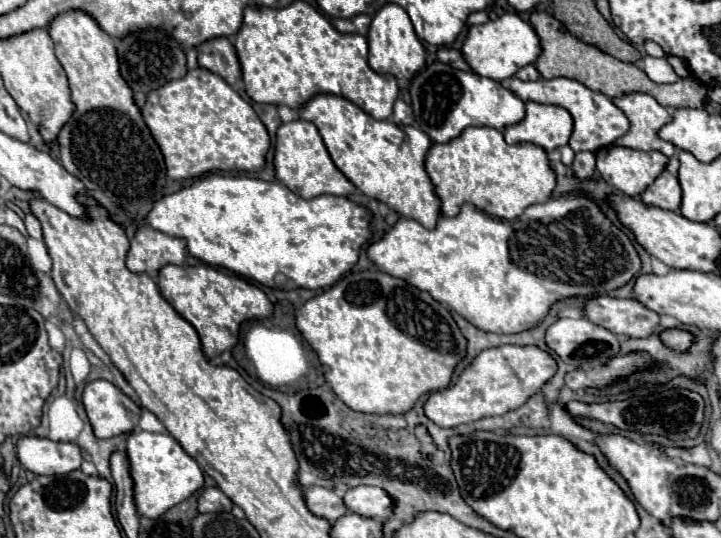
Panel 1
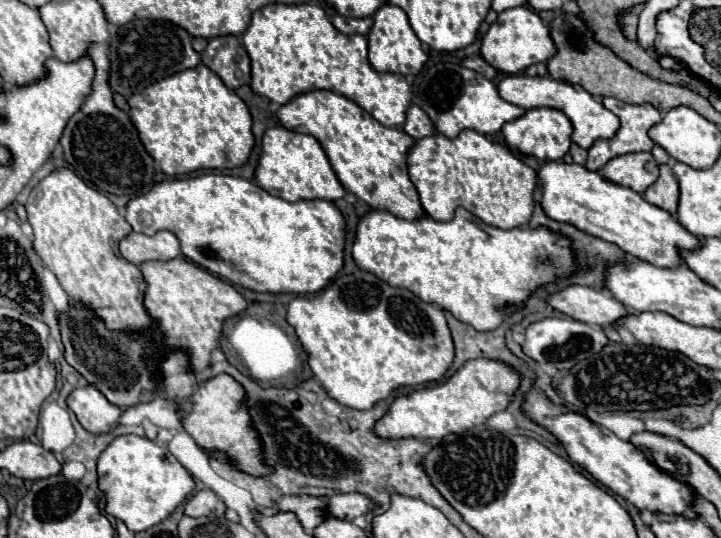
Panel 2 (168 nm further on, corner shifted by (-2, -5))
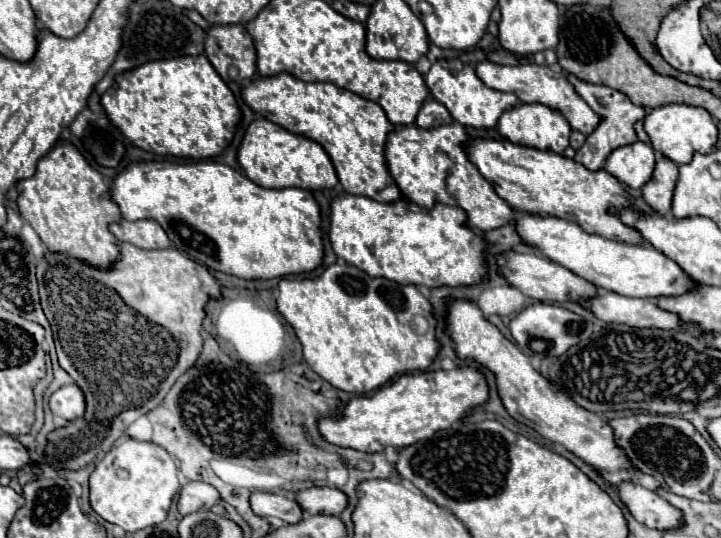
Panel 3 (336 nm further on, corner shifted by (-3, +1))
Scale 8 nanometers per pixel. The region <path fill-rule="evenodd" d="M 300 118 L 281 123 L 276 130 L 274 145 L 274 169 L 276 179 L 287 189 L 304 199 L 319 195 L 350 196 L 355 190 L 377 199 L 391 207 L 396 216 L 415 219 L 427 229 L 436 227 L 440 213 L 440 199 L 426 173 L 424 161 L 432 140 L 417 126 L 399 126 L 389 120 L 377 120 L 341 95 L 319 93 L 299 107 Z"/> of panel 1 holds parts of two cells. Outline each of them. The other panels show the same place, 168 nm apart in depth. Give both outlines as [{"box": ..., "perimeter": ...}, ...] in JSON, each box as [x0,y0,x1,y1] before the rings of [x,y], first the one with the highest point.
[{"box":[299,93,440,229],"perimeter":[[[319,93],[314,98],[306,101],[299,107],[300,119],[314,123],[318,132],[324,140],[324,145],[334,161],[334,165],[342,171],[352,184],[360,192],[377,199],[378,202],[385,203],[391,207],[396,216],[404,216],[408,219],[415,219],[427,229],[436,227],[440,213],[440,199],[434,193],[434,186],[430,182],[430,177],[426,173],[424,161],[432,140],[417,126],[399,126],[389,120],[377,120],[362,111],[358,105],[354,105],[349,99],[341,95],[330,93]]]},{"box":[273,118,357,199],"perimeter":[[[300,118],[290,123],[281,123],[276,130],[275,143],[273,167],[276,169],[276,179],[296,195],[304,199],[314,199],[325,194],[347,197],[357,190],[334,165],[314,123]]]}]

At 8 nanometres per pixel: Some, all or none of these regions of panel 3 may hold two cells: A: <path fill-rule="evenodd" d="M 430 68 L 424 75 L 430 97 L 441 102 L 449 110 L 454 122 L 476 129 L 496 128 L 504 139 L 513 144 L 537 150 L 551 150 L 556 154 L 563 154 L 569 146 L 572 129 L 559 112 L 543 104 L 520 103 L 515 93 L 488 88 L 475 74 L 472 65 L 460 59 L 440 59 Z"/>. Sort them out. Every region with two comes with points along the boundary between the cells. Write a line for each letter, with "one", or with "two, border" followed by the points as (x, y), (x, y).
A: two, border (519, 102), (507, 109), (498, 118), (495, 127)

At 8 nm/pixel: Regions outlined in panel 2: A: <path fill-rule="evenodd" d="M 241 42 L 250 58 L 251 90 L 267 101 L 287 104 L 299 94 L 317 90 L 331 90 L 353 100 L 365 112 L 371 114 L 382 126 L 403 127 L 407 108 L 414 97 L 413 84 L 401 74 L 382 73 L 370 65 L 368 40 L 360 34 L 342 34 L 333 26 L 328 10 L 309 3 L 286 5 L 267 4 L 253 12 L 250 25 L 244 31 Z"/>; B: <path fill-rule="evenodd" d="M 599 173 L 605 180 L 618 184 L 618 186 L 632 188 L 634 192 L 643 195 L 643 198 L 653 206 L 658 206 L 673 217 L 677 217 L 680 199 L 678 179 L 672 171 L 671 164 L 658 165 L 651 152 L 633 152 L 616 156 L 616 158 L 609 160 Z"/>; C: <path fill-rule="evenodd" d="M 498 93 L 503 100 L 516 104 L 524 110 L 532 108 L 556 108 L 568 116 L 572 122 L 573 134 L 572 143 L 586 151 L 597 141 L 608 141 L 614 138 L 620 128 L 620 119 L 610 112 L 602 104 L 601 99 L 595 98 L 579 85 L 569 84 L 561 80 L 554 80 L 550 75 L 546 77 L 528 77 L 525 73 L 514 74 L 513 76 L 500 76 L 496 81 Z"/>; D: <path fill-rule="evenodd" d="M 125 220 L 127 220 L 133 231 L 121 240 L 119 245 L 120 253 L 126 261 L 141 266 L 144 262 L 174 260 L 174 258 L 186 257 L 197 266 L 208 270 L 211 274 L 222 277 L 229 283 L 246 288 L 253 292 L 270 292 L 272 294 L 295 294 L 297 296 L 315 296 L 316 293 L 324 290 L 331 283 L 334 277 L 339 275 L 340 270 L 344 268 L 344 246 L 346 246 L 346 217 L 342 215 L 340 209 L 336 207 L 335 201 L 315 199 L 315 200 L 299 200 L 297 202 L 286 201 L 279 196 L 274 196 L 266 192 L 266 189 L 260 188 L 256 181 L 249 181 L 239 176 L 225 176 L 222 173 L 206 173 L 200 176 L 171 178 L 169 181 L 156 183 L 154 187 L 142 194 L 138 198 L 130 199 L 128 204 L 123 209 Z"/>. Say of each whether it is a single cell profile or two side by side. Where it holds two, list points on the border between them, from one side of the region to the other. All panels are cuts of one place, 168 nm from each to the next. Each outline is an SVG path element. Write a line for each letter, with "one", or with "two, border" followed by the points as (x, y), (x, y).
A: one
B: two, border (659, 165), (657, 177), (643, 194)
C: one
D: two, border (133, 231), (151, 235), (157, 231), (169, 230), (177, 238), (183, 256)

